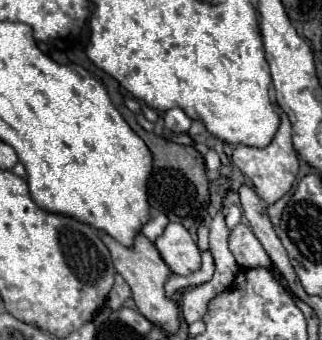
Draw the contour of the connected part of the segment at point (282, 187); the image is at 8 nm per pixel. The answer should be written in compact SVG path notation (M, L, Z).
M278 108L278 114L280 114L280 128L278 128L274 140L266 148L252 148L252 146L240 144L240 146L234 148L234 154L232 154L232 162L254 182L260 198L266 204L278 200L280 196L284 196L292 188L292 184L296 180L296 174L298 174L298 166L300 166L298 154L296 154L296 150L292 146L290 120L280 108Z

